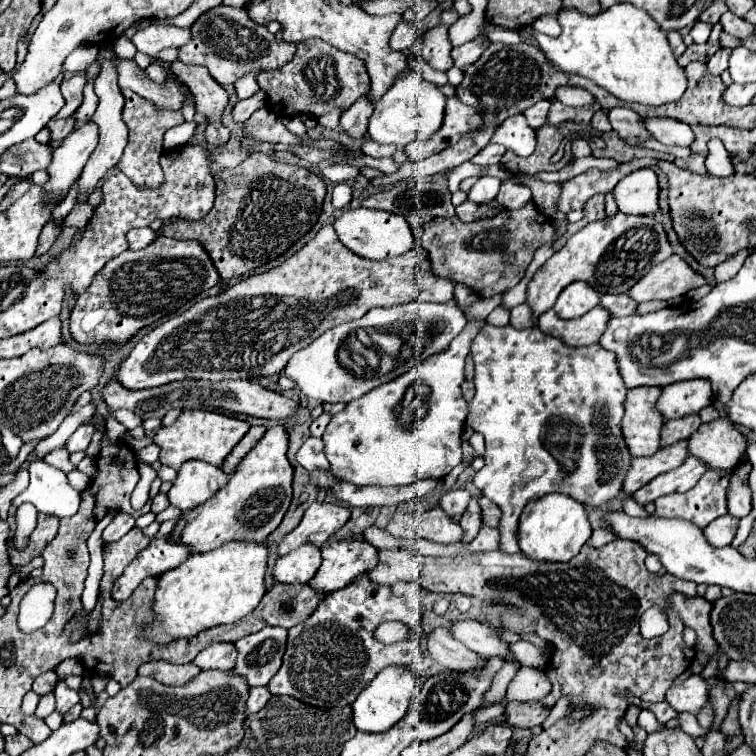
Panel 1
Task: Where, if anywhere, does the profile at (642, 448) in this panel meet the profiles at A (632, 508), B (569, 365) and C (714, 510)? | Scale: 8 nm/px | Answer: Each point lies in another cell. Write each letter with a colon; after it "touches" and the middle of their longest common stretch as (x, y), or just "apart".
A: apart
B: touches (620, 426)
C: apart

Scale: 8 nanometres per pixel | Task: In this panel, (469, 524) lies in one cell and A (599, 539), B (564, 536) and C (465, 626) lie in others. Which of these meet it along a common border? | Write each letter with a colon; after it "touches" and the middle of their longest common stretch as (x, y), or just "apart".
A: apart
B: apart
C: apart

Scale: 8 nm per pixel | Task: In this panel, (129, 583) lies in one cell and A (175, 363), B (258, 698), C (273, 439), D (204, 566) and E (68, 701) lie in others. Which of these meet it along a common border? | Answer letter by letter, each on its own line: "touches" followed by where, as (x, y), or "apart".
A: apart
B: apart
C: touches (181, 541)
D: touches (177, 566)
E: apart

